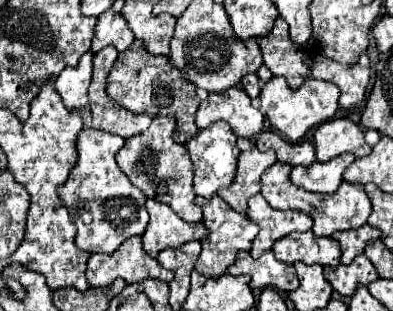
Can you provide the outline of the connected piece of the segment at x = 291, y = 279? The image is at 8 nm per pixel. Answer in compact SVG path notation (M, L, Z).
M269 250L261 258L251 258L249 252L237 254L237 260L227 268L229 274L249 274L251 288L279 288L283 292L291 292L297 288L297 276L293 264L279 262L275 254Z

